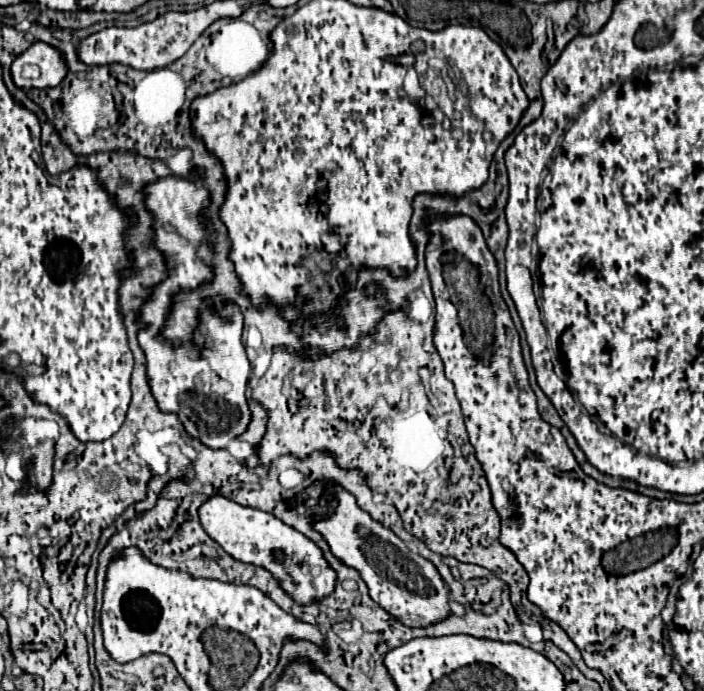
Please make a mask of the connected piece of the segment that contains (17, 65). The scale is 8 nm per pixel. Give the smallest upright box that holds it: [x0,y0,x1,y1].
[11,42,67,90]

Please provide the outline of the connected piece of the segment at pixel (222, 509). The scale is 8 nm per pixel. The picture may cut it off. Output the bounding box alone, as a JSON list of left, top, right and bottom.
[199,496,337,606]

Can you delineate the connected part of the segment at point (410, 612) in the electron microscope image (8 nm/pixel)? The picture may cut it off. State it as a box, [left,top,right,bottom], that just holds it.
[315,488,451,628]

